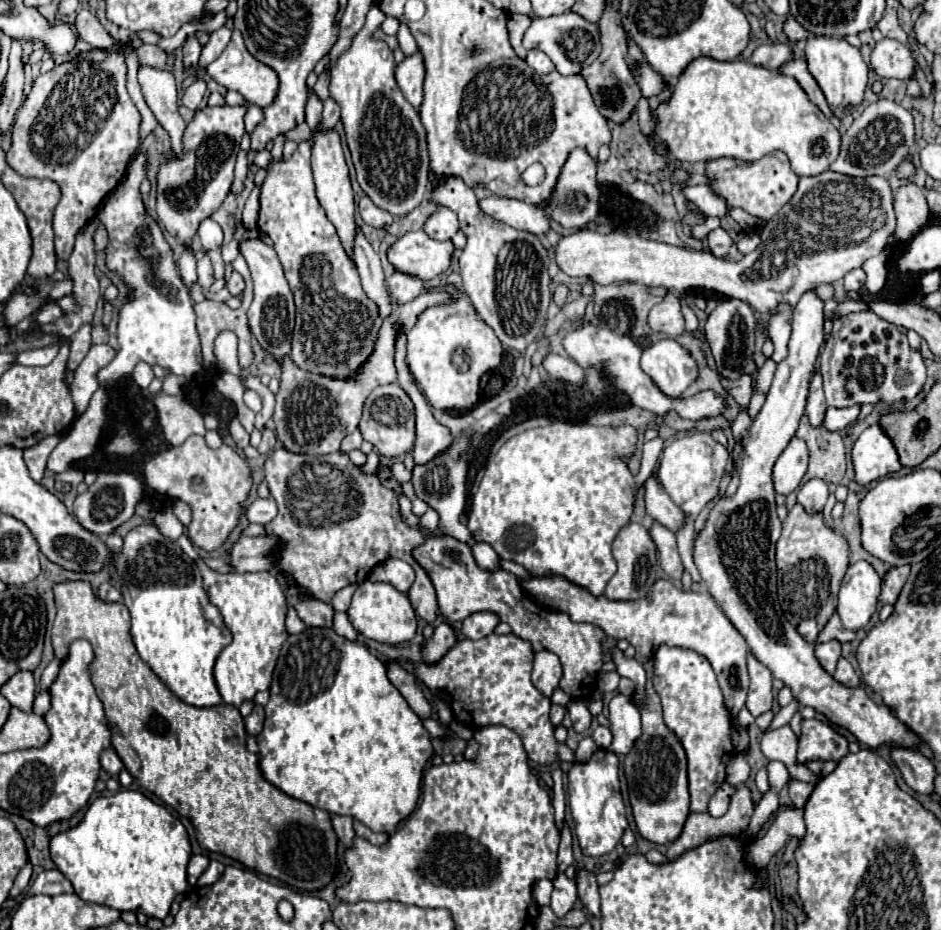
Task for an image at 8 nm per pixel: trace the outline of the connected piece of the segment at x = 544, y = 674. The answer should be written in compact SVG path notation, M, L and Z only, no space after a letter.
M551 651L535 653L531 681L545 697L553 695L553 691L559 687L561 677L563 677L563 669L561 669L561 663L555 653L551 653Z

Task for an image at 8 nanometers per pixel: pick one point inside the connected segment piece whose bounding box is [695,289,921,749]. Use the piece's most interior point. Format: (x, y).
(735, 554)

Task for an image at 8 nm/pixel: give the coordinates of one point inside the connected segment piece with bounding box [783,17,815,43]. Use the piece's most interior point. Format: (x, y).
(796, 33)

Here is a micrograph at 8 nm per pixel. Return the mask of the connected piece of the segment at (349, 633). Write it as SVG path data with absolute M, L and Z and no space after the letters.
M335 613L335 617L333 617L333 631L337 633L337 635L341 635L341 637L347 637L347 639L355 639L355 629L353 629L353 625L349 623L349 619L347 619L347 615L345 613Z

